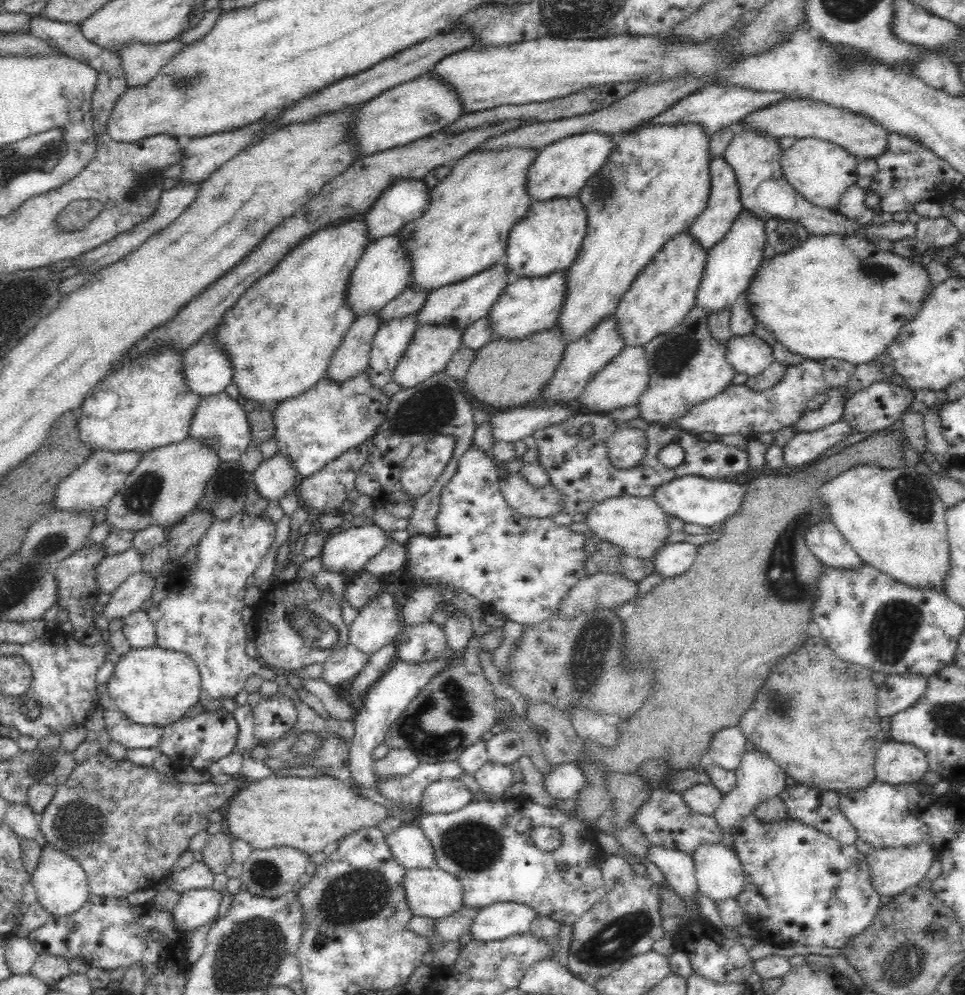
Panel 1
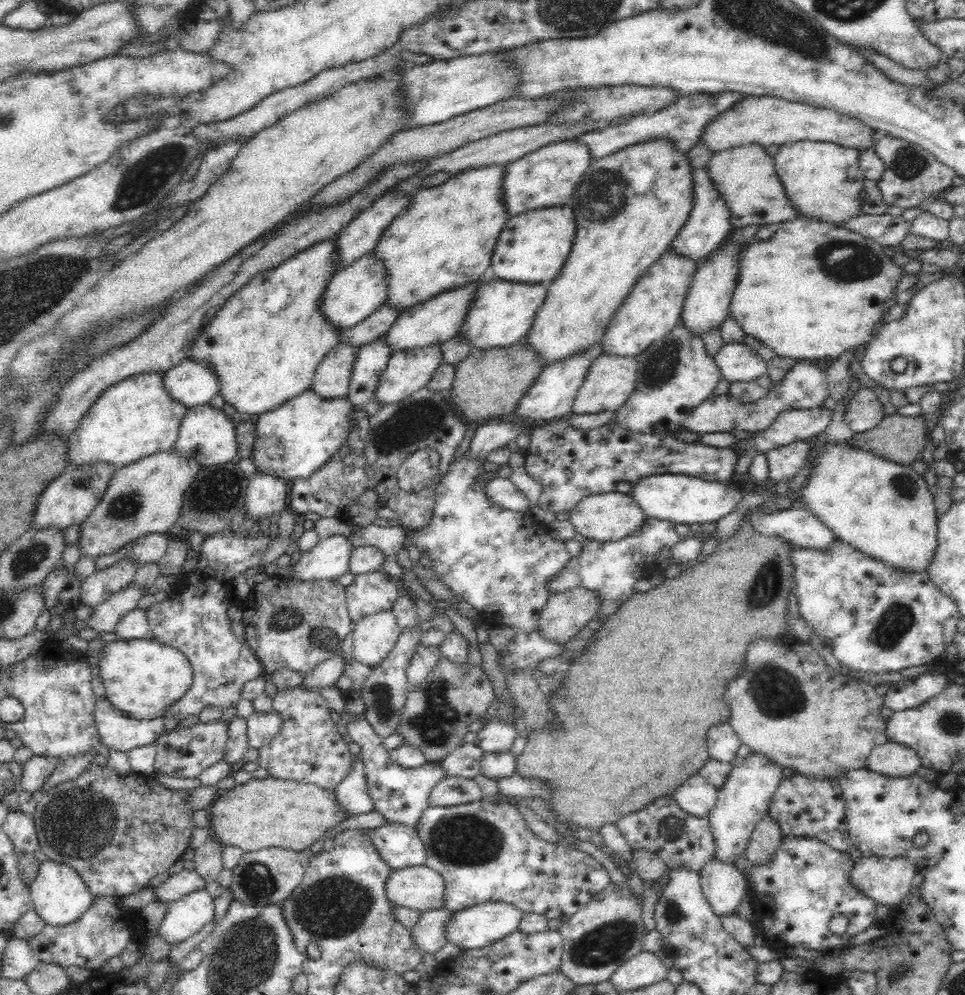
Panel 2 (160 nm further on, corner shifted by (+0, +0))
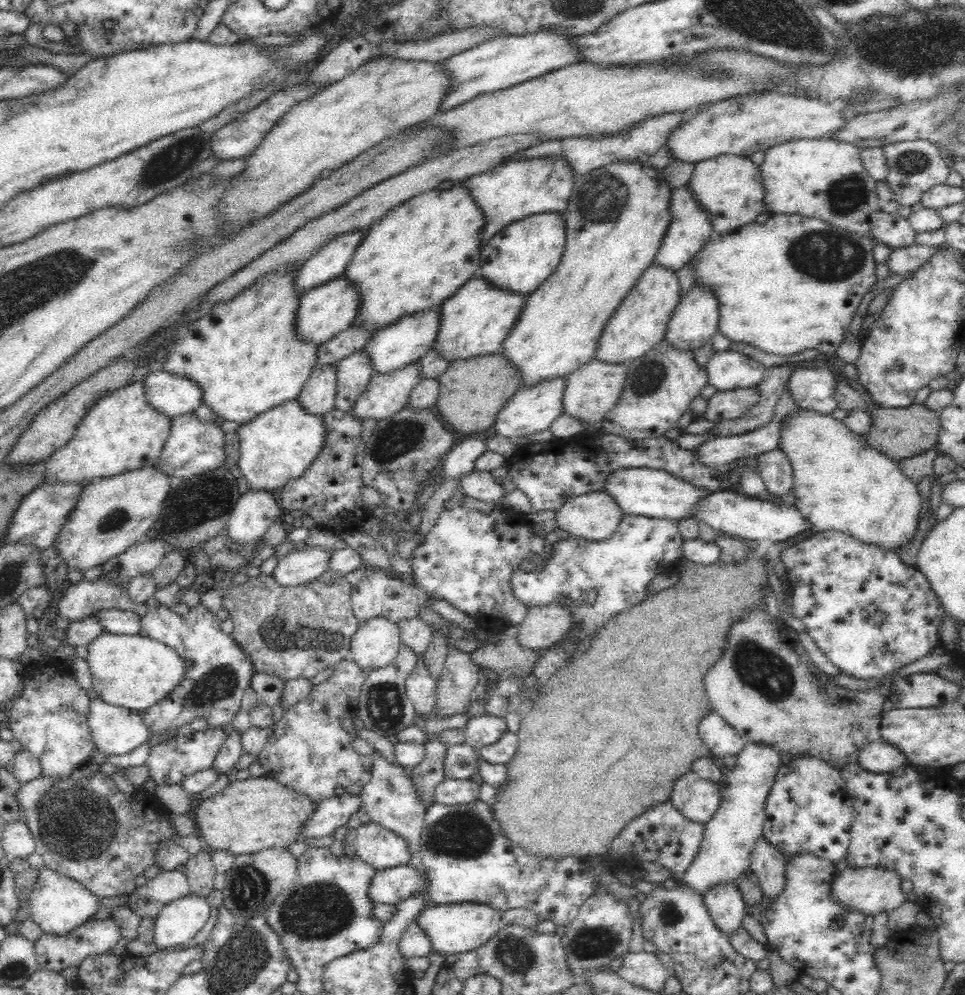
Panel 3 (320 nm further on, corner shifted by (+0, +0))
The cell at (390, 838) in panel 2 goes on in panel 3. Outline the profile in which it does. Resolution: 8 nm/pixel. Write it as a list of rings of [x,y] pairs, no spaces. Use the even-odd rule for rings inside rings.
[[[372,821],[349,828],[343,843],[344,855],[362,859],[377,871],[408,864],[408,845],[404,839]]]

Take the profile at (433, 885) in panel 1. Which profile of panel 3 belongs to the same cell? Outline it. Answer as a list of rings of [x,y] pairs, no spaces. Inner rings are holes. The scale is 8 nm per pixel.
[[[408,865],[384,868],[374,872],[368,884],[368,898],[375,903],[396,905],[416,890],[427,892],[427,877]]]

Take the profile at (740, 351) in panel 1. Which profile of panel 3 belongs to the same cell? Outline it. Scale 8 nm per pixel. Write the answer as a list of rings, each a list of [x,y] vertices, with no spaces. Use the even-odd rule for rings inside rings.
[[[730,349],[715,352],[706,363],[706,382],[716,391],[756,386],[764,378],[764,365],[754,356]]]

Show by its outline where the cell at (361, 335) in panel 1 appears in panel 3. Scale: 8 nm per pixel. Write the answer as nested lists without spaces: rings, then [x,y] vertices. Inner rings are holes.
[[[336,364],[316,365],[300,388],[296,401],[306,413],[322,416],[334,409],[335,396]]]

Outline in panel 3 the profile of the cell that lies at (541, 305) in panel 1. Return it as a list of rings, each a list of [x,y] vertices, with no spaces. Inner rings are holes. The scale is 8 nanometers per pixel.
[[[482,276],[470,277],[437,309],[440,322],[430,350],[434,349],[448,362],[498,353],[504,336],[508,336],[512,324],[518,320],[526,298],[527,295],[496,289],[487,284]]]

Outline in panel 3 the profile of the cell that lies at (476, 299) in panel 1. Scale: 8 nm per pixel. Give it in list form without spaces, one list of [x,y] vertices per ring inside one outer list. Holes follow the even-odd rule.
[[[430,309],[403,316],[395,323],[374,331],[368,342],[364,342],[364,346],[360,348],[362,353],[368,355],[368,363],[372,363],[372,375],[385,375],[420,360],[430,351],[432,342],[436,338],[438,322],[440,322],[438,310]]]

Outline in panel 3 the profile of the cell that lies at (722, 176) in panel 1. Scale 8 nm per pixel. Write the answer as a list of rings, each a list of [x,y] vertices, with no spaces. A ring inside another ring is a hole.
[[[686,185],[672,190],[670,200],[668,200],[668,214],[668,230],[664,232],[664,238],[652,265],[676,271],[688,263],[688,260],[691,260],[692,256],[704,247],[704,244],[707,244],[714,232],[708,213],[702,207],[698,207],[696,199],[690,195]]]

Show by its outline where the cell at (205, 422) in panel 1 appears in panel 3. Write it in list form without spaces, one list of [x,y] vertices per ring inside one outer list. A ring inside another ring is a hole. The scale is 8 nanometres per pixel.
[[[192,413],[177,416],[170,422],[166,444],[164,444],[162,453],[154,466],[165,477],[175,482],[181,482],[215,470],[224,465],[224,435],[221,427],[213,423],[213,421],[202,422],[196,419],[196,415]]]

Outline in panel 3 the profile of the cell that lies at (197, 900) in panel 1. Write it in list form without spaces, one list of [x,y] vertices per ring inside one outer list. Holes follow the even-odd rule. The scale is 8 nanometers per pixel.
[[[192,894],[165,904],[153,925],[153,943],[158,951],[189,943],[207,924],[210,909],[206,897]]]

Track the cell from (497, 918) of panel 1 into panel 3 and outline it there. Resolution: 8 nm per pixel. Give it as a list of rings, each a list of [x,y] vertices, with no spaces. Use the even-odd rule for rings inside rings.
[[[478,903],[424,905],[416,916],[418,927],[431,943],[431,952],[446,956],[472,951],[486,945],[503,926],[502,911]]]

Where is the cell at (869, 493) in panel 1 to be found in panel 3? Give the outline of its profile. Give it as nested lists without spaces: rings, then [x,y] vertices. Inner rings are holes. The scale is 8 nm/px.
[[[796,408],[780,422],[779,448],[793,471],[794,506],[808,520],[813,531],[836,530],[884,548],[904,546],[916,532],[921,508],[917,485],[893,464],[893,460],[872,449],[864,435],[852,432],[845,422],[831,414]]]

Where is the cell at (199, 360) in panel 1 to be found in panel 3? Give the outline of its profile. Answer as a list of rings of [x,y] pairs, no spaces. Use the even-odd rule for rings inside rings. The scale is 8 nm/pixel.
[[[152,370],[144,376],[144,399],[148,407],[170,420],[192,413],[202,404],[202,391],[194,381],[172,373]]]

